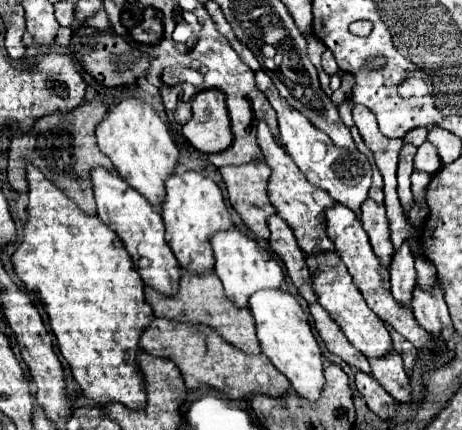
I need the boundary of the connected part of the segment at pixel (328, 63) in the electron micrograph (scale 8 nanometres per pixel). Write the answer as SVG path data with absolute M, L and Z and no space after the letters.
M331 50L323 52L323 56L321 56L321 64L323 64L323 70L325 70L329 76L333 76L333 74L339 70L339 66L337 66L335 56L333 56L333 52L331 52Z

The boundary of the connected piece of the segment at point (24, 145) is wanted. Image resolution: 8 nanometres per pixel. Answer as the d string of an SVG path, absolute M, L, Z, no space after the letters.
M101 100L83 102L77 108L69 112L53 112L39 120L35 120L33 128L29 132L21 132L19 128L11 130L11 146L9 146L9 166L7 166L7 178L13 190L25 192L27 180L25 180L25 164L31 160L57 188L61 188L83 212L95 214L95 200L93 200L93 186L89 178L89 170L95 166L103 166L111 172L115 172L111 160L97 148L95 140L95 126L103 120L107 108Z

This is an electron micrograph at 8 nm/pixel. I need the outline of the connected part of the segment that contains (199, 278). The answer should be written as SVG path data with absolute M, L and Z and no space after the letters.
M183 270L181 280L179 280L179 290L175 296L165 296L165 294L145 286L145 300L153 306L155 316L177 320L177 322L193 322L193 324L203 322L203 324L215 328L229 344L237 346L239 350L243 350L247 354L257 354L261 350L259 340L255 336L255 320L253 320L249 308L237 308L223 294L221 280L213 272L193 274L193 272Z

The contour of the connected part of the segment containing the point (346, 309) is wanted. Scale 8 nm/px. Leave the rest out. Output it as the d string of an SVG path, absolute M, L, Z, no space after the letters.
M337 250L331 252L319 252L305 258L309 270L311 270L311 282L313 292L317 296L317 302L331 314L331 318L341 326L347 340L363 352L367 358L371 356L383 356L391 350L391 336L383 324L383 320L367 306L361 292L355 288L345 264L337 256Z

